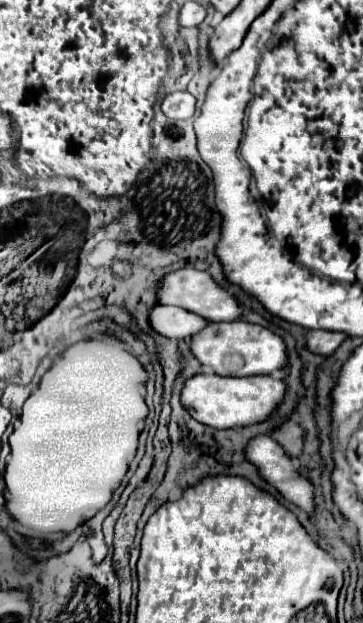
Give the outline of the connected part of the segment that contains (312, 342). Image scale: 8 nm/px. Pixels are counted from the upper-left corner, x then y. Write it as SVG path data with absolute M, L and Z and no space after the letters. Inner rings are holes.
M308 331L306 335L308 349L320 355L332 355L344 339L346 335L338 335L338 331Z

